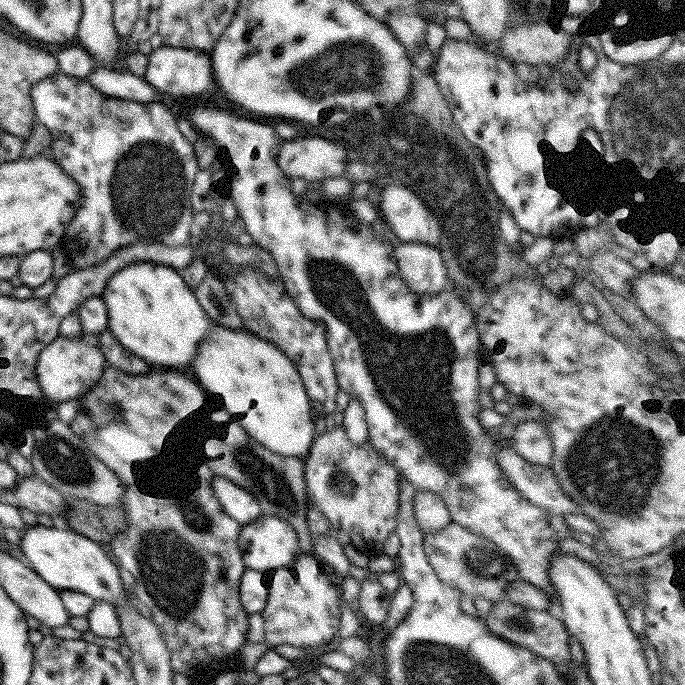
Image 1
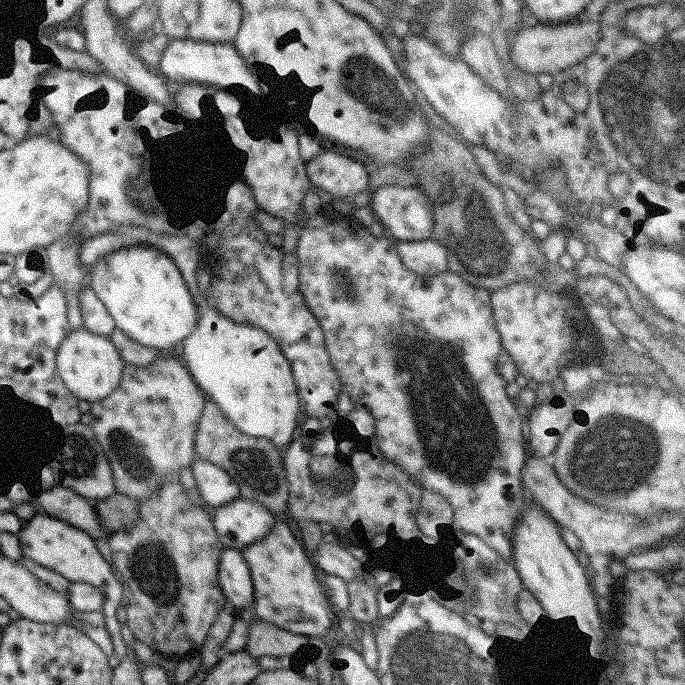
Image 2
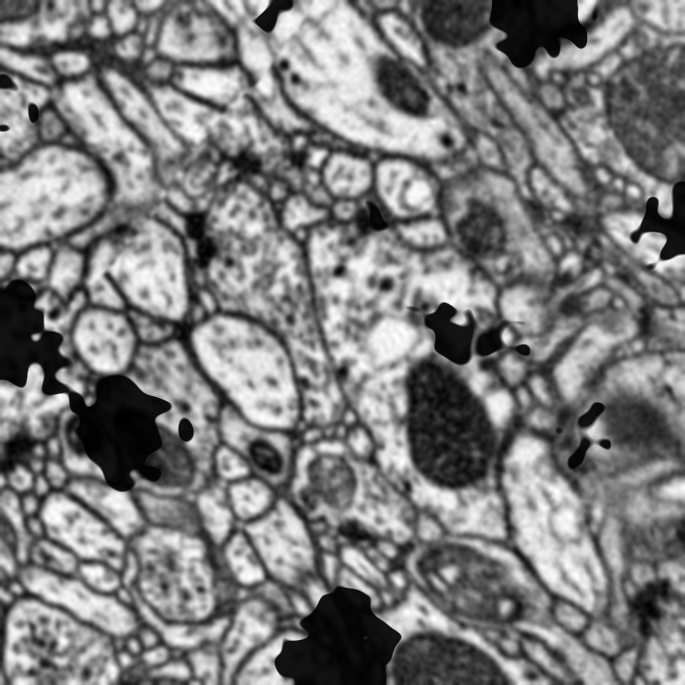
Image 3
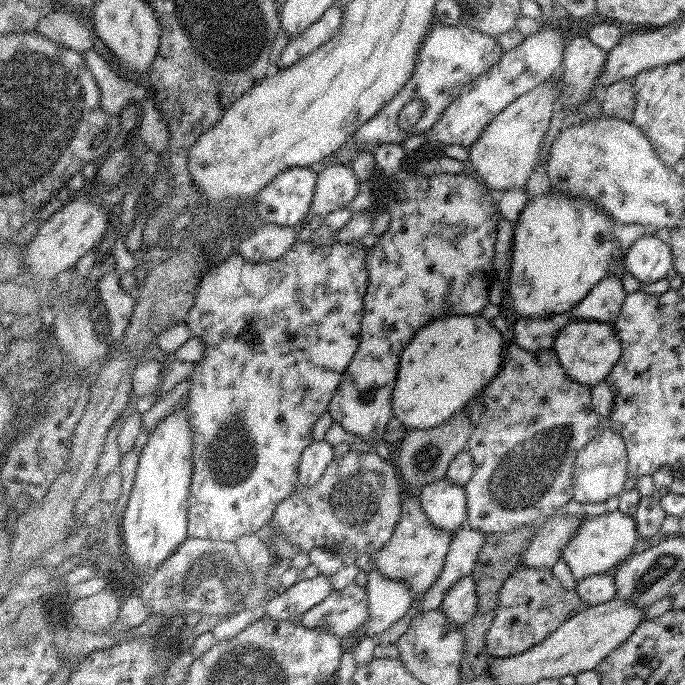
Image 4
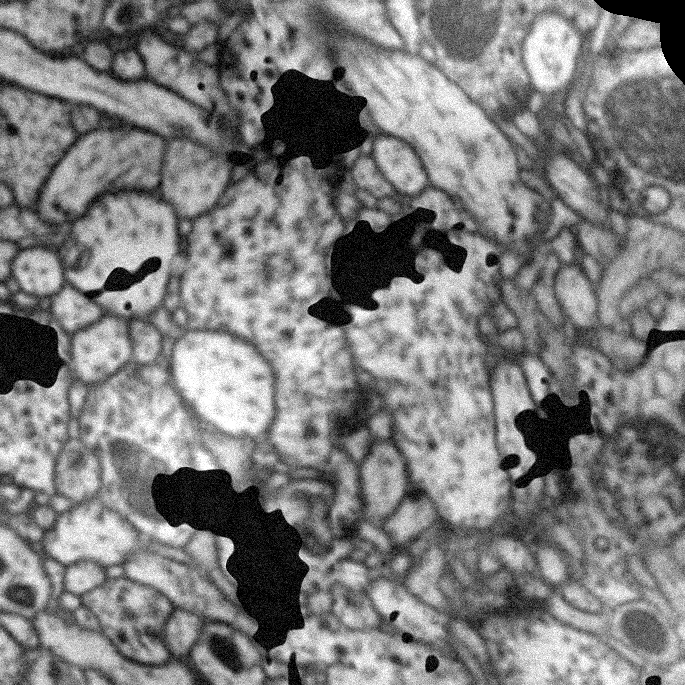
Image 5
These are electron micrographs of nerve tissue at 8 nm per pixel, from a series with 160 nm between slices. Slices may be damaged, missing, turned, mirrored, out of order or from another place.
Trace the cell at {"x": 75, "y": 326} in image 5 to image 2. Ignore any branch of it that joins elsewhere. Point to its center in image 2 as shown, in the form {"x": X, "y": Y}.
{"x": 95, "y": 318}

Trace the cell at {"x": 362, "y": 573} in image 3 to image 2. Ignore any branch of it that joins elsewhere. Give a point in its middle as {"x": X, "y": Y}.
{"x": 332, "y": 559}

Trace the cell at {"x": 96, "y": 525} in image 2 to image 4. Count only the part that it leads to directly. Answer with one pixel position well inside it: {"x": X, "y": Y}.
{"x": 544, "y": 549}

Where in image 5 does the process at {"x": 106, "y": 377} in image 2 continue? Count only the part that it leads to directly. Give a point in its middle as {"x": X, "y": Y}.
{"x": 102, "y": 350}

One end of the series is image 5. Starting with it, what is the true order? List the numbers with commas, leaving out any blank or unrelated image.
5, 4, 3, 2, 1

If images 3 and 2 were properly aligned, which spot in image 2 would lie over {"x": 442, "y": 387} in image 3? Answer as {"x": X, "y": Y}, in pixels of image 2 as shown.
{"x": 451, "y": 397}

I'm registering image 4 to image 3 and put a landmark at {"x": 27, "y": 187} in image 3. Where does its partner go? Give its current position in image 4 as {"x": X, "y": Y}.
{"x": 657, "y": 178}

